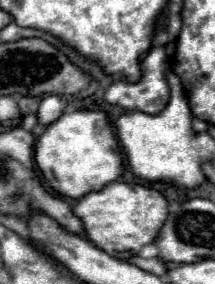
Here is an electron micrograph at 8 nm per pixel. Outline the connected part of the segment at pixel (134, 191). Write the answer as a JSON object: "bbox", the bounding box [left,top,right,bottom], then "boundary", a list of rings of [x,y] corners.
{"bbox":[74,182,168,254],"boundary":[[[112,182],[100,192],[90,192],[78,200],[74,206],[74,214],[82,218],[84,230],[88,238],[108,254],[130,252],[138,254],[144,244],[150,244],[160,234],[164,220],[168,218],[168,202],[162,192],[142,186],[142,184],[126,184]]]}

